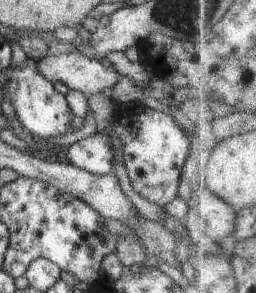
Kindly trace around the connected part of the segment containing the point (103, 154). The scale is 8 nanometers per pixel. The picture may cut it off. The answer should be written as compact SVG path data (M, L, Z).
M97 132L67 147L68 163L92 174L113 173L113 148L109 138Z

